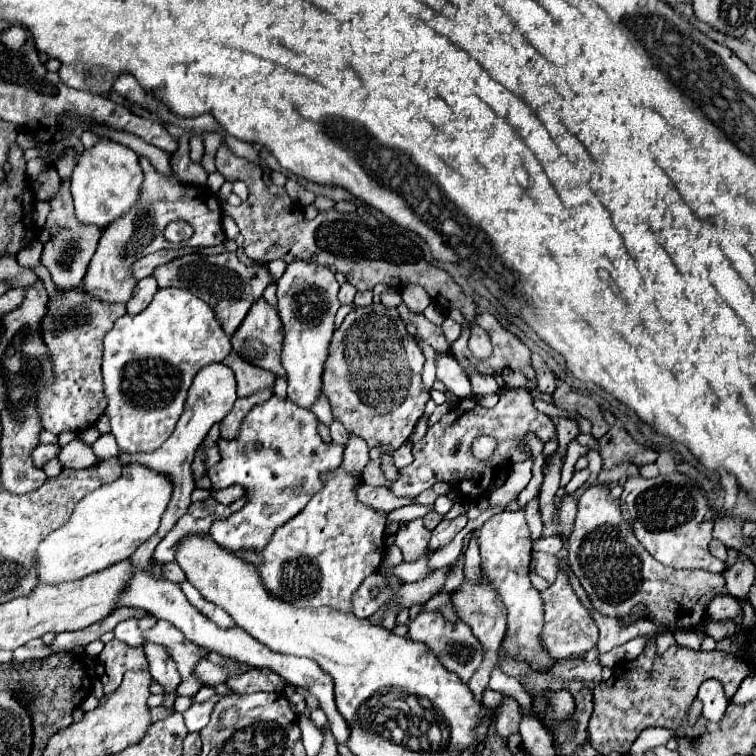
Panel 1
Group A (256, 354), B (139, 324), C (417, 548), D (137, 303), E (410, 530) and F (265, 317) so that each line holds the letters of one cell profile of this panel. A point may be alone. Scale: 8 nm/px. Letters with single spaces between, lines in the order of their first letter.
A F
B
C E
D

